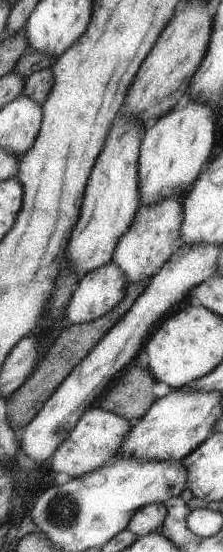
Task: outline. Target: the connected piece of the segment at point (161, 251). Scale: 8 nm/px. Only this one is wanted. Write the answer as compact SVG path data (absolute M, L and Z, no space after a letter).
M174 197L162 199L153 205L141 205L133 226L119 240L113 256L113 262L122 267L130 283L142 283L151 279L162 270L176 250L182 247L181 230L184 215L181 199Z

